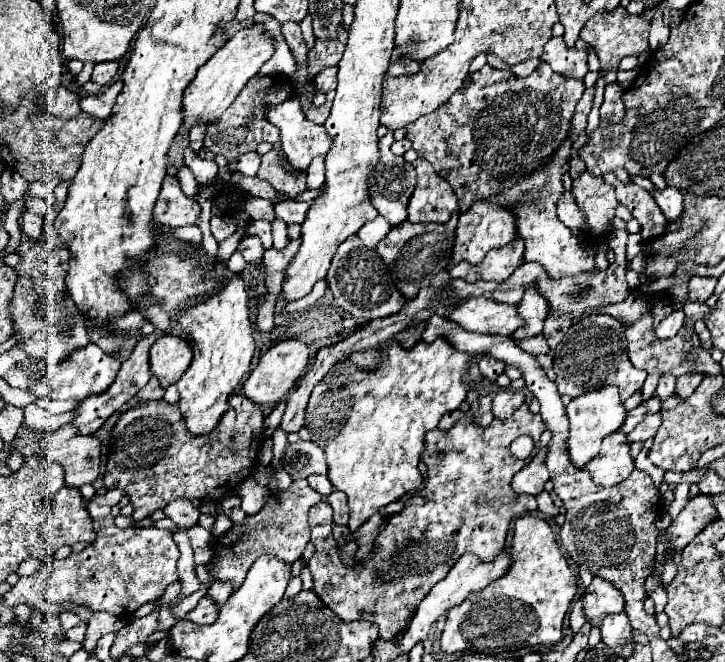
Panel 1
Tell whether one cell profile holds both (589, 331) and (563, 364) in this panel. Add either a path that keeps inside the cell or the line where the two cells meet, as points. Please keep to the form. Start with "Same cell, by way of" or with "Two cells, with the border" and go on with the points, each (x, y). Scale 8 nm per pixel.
Same cell, by way of (571, 345)

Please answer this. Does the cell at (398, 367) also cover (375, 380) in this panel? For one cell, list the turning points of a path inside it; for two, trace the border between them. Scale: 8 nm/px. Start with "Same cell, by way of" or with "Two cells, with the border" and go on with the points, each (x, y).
Same cell, by way of (388, 381)

